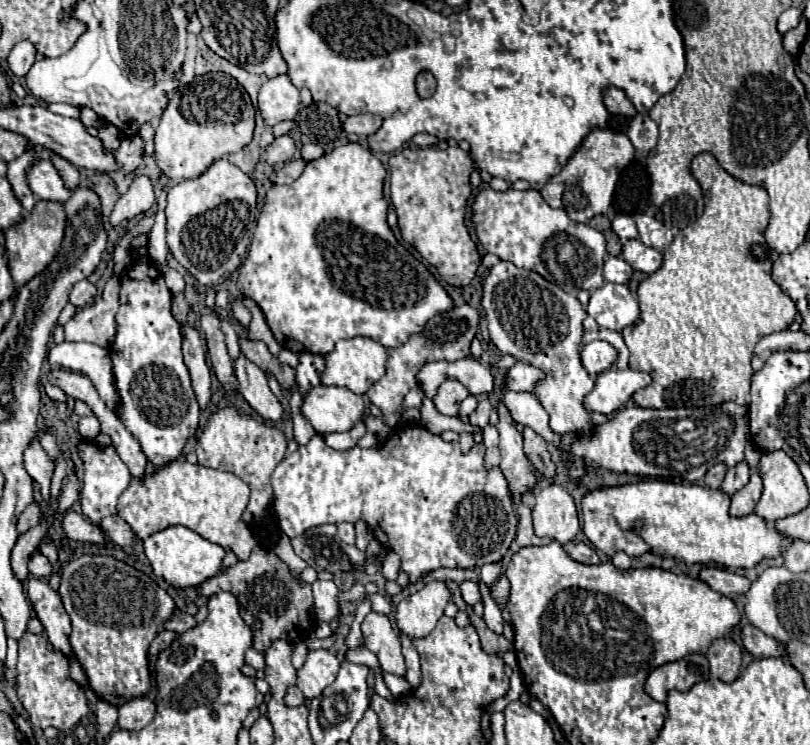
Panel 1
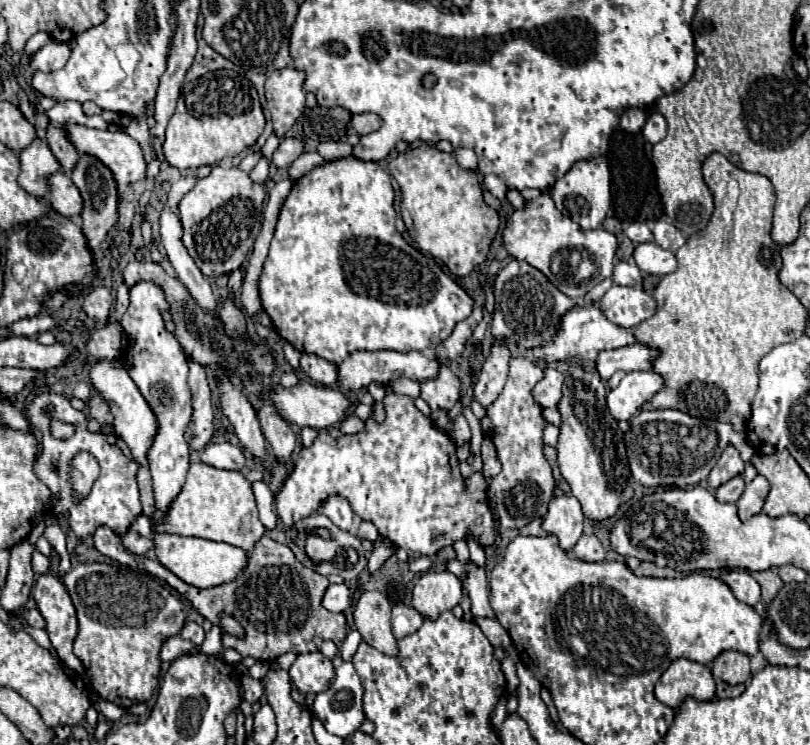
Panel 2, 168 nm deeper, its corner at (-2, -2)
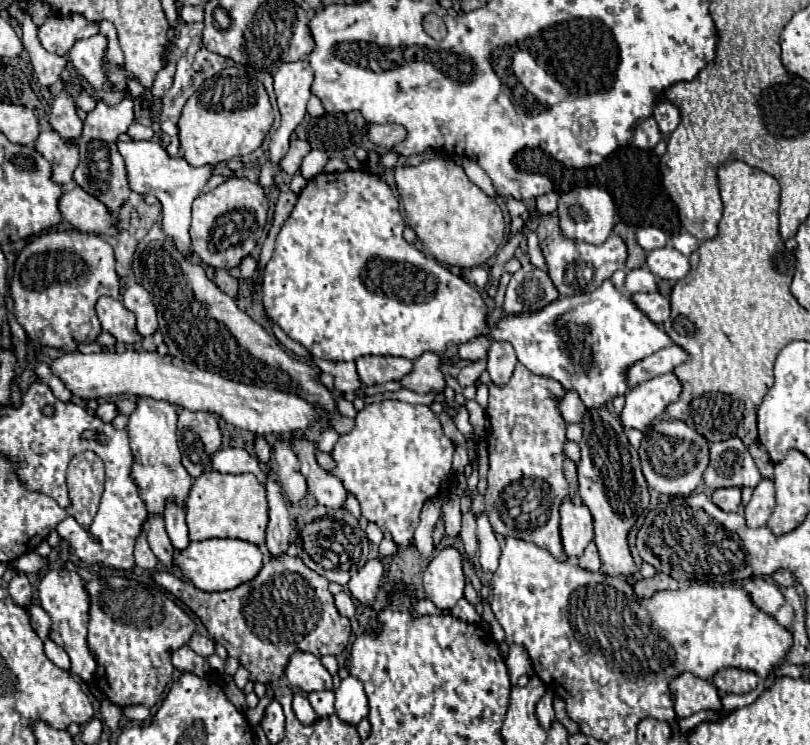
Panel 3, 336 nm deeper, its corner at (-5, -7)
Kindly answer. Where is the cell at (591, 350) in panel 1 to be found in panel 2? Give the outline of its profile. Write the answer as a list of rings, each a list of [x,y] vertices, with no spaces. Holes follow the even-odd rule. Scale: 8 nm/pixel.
[[[633,345],[633,347],[621,347],[613,351],[601,351],[597,361],[597,371],[603,381],[607,381],[615,371],[639,371],[639,369],[651,369],[653,361],[661,355],[659,349],[647,347],[647,345]]]

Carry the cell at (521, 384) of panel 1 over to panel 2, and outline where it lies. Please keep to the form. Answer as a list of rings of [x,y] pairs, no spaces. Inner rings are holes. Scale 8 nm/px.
[[[547,369],[545,377],[535,385],[533,395],[535,399],[547,407],[547,409],[555,409],[559,399],[561,399],[561,387],[563,387],[563,379],[565,375],[557,369]]]

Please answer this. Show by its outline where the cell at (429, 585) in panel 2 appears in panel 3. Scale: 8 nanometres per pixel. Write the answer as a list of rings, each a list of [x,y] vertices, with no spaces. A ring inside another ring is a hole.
[[[444,548],[422,576],[424,594],[438,610],[452,610],[464,596],[464,572],[462,556],[456,548]]]

